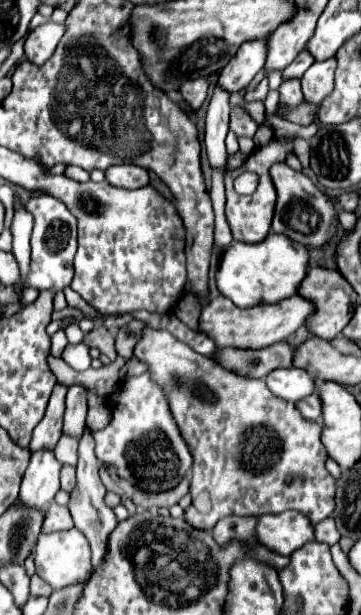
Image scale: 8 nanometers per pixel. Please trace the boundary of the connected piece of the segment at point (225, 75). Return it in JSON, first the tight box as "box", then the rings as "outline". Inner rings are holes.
{"box":[218,36,268,92],"outline":[[[268,36],[242,44],[238,48],[236,56],[220,72],[218,84],[222,88],[228,88],[228,92],[236,92],[236,90],[246,88],[252,82],[252,78],[256,76],[256,72],[266,62],[266,42],[268,42]]]}

